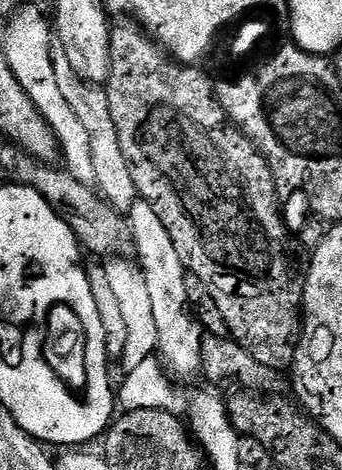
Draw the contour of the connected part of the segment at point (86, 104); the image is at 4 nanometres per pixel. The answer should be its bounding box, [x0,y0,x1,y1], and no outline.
[51,43,137,214]

